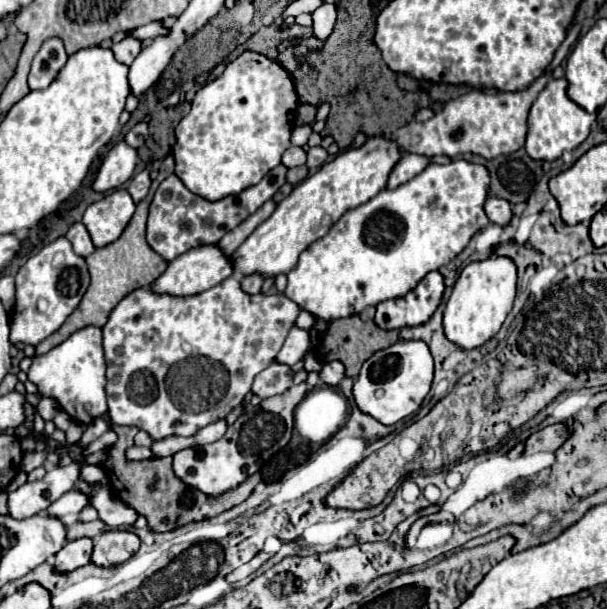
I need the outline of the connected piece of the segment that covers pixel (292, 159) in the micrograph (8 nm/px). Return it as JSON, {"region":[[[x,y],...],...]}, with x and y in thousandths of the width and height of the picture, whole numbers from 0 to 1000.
{"region":[[[476,241],[470,251],[466,251],[466,261],[463,268],[470,274],[493,274],[493,271],[502,271],[502,248],[496,241]]]}

